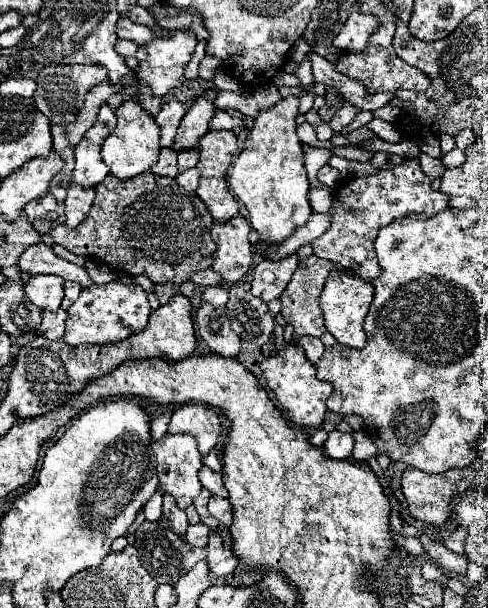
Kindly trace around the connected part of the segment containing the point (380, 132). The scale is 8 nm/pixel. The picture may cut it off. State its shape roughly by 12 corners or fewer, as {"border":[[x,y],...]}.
{"border":[[374,118],[366,124],[378,138],[400,142],[402,136],[394,124]]}

